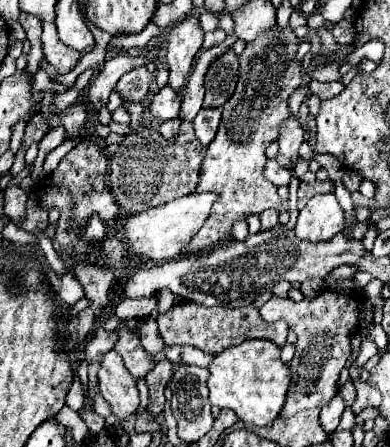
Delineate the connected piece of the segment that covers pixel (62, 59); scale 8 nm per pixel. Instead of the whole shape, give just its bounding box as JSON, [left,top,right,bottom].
[41,22,79,74]

